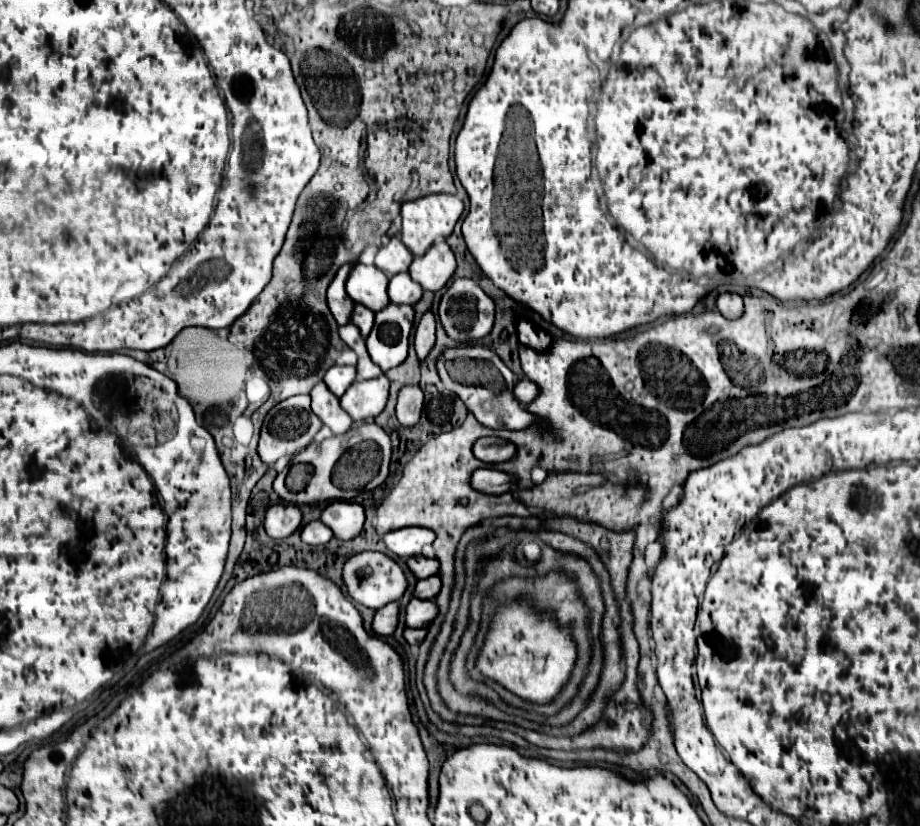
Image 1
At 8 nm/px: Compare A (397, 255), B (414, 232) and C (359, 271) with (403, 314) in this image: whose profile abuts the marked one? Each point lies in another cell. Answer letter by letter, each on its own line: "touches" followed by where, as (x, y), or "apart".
A: apart
B: apart
C: touches (383, 307)

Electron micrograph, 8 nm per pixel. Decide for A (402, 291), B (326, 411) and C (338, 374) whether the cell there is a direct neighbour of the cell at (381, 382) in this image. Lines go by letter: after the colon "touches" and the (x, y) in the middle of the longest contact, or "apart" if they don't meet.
A: apart
B: touches (345, 411)
C: touches (347, 388)

